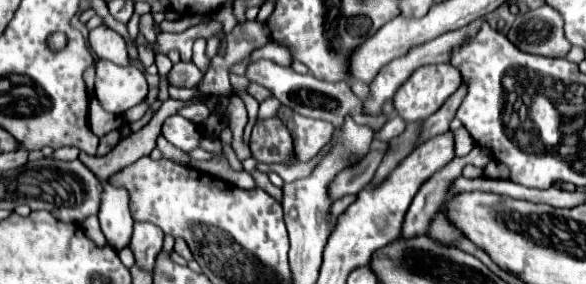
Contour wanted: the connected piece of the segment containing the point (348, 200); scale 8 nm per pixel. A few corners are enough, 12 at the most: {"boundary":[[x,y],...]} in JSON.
{"boundary":[[355,196],[339,198],[333,208],[333,222],[341,212],[347,210],[349,204],[355,202]]}

